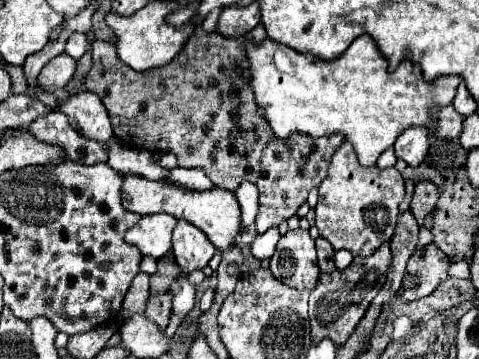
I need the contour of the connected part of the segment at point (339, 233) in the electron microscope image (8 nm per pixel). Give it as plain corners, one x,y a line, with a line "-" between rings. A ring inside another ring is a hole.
344,142
336,154
332,156
332,162
328,166
328,176
318,186
320,198
316,204
316,226
320,230
320,236
326,238
334,250
348,250
352,256
370,256
382,242
388,242
396,228
398,218
398,204
404,200
406,188
404,178
396,168
378,168
378,166
362,166
356,158
356,152
350,142

